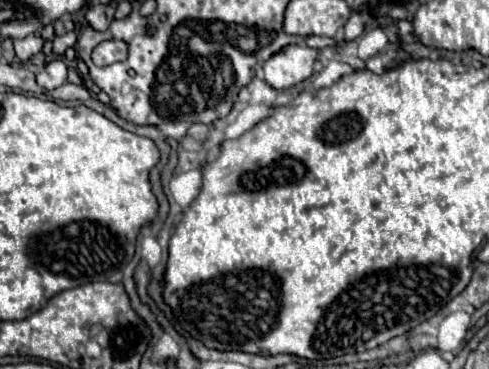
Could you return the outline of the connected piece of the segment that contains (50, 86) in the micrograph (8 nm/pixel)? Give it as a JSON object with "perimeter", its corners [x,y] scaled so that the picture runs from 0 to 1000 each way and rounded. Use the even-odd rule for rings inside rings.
{"perimeter":[[[125,160],[100,165],[88,192],[76,198],[76,230],[84,230],[96,247],[108,247],[125,236],[137,220],[137,176]]]}

